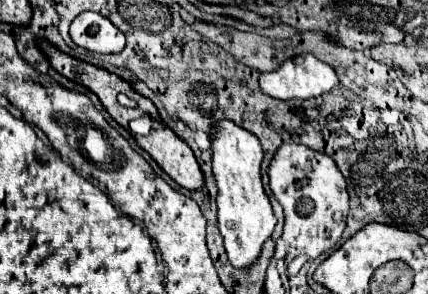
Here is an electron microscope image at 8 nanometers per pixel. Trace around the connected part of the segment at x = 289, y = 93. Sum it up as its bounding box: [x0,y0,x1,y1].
[259,53,339,99]

